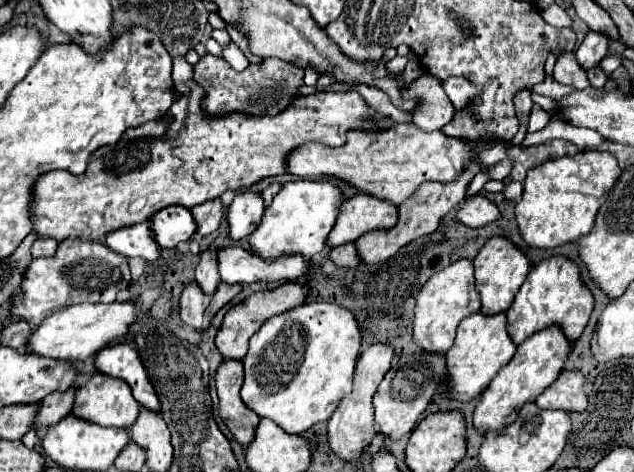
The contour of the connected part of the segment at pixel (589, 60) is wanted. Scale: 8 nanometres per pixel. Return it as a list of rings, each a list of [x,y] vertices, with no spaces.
[[[589,31],[583,39],[583,43],[579,45],[579,49],[575,51],[579,65],[587,71],[599,65],[599,61],[607,55],[611,45],[611,39],[605,39],[605,35],[597,35],[597,31]]]

